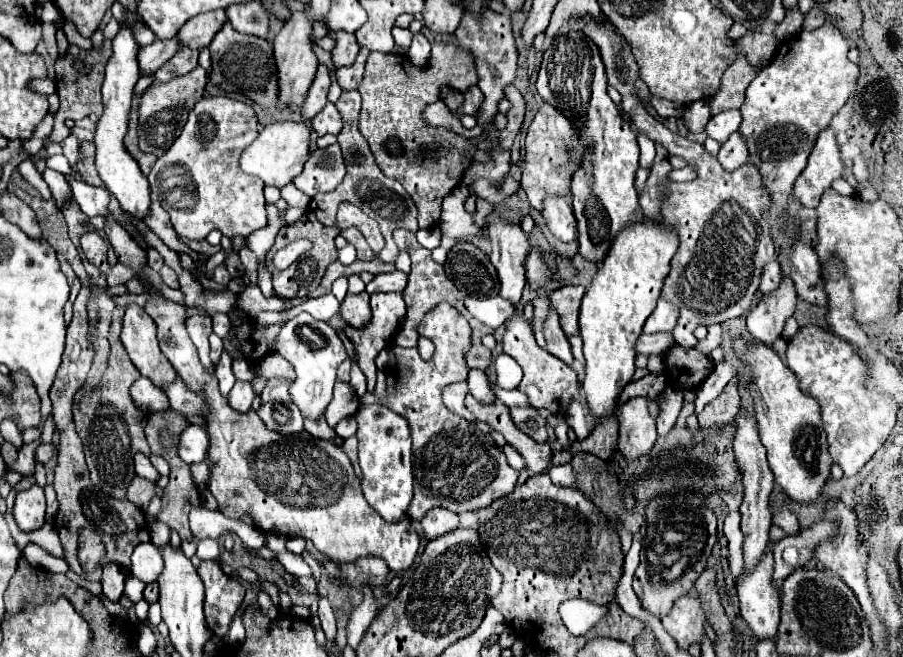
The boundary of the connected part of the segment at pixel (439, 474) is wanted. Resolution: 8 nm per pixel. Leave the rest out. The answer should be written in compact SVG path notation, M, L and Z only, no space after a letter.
M449 303L437 305L429 311L421 325L419 335L435 343L435 355L431 361L423 361L417 349L391 347L387 365L387 407L403 415L411 425L413 439L413 477L415 497L409 507L411 519L423 519L425 513L437 505L455 511L477 511L491 505L497 497L511 493L519 479L519 469L507 463L503 449L499 449L491 435L481 433L477 425L445 409L441 393L445 385L461 381L469 375L465 365L465 349L469 349L471 329L467 319Z

